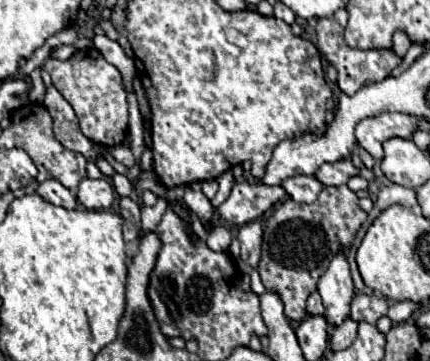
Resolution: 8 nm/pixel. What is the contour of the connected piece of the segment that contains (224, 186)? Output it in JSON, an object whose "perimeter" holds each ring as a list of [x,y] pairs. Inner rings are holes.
{"perimeter":[[[227,170],[225,174],[221,174],[219,178],[217,178],[217,182],[219,182],[219,190],[217,190],[217,194],[215,194],[215,198],[211,200],[211,204],[217,208],[217,206],[221,206],[223,202],[225,202],[225,198],[229,196],[229,190],[233,188],[233,184],[235,184],[235,180],[233,180],[233,172],[231,170]]]}

